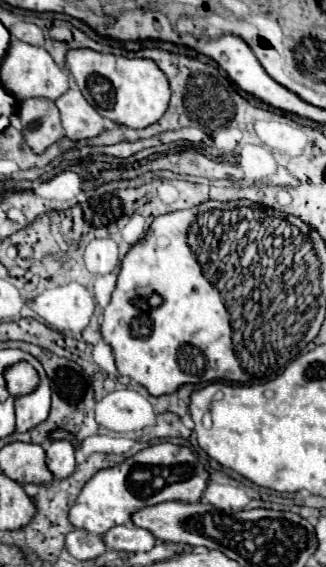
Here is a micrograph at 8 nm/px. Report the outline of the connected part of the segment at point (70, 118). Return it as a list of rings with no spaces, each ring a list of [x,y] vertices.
[[[68,89],[64,95],[60,95],[56,99],[56,107],[60,109],[66,137],[72,141],[90,139],[104,129],[104,119],[92,105],[88,105],[78,89]]]

